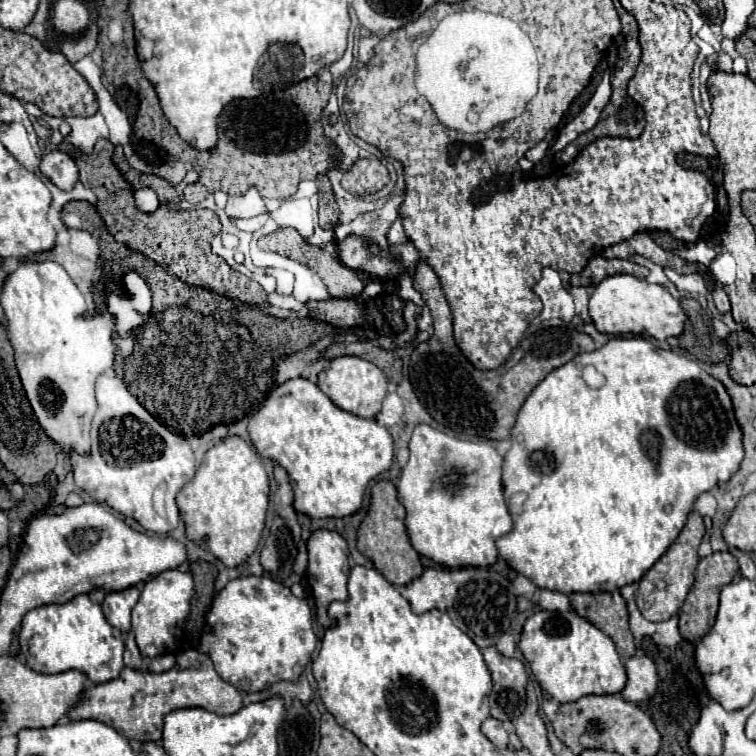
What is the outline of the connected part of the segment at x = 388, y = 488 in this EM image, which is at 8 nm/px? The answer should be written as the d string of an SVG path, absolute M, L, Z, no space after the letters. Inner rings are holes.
M377 480L375 486L371 488L369 510L357 530L357 548L395 586L405 586L407 582L417 578L423 570L423 566L419 562L419 554L409 544L403 520L405 520L405 508L397 500L397 490L395 490L393 482Z

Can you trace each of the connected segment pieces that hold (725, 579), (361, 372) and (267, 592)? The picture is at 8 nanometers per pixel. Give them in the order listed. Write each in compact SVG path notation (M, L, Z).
M713 552L711 556L699 560L697 572L695 572L695 584L679 610L679 632L685 640L697 642L699 638L703 638L709 632L709 628L713 626L715 616L717 616L719 592L723 586L727 586L735 578L737 570L739 570L739 564L737 564L735 556L731 556L729 552Z
M341 356L341 358L331 360L327 370L319 372L317 386L331 398L333 404L361 418L375 418L381 410L383 398L387 396L385 374L373 362L367 362L359 356Z
M247 576L227 582L227 586L213 596L213 604L205 616L205 624L211 632L201 634L199 650L211 658L219 676L241 692L259 692L279 680L297 680L317 646L317 636L313 634L311 626L311 608L307 600L295 598L285 584L269 576Z

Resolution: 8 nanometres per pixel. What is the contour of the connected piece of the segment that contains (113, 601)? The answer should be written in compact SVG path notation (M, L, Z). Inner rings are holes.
M127 588L121 592L111 592L105 596L103 606L103 614L107 618L107 622L121 630L127 632L131 628L131 610L139 600L139 590L137 588Z

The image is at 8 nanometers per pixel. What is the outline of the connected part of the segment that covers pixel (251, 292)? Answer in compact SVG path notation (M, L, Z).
M101 140L95 144L93 152L89 156L77 158L77 166L81 172L83 186L91 188L97 196L97 212L101 214L107 230L115 236L117 242L127 244L129 248L149 256L157 264L165 266L171 274L175 274L179 280L201 286L207 290L213 290L227 298L237 298L251 306L263 306L267 304L267 294L263 288L243 276L241 272L235 272L221 256L211 254L211 240L220 233L221 222L215 212L193 208L193 210L165 210L159 208L153 214L143 214L137 210L133 202L133 190L121 176L121 172L111 162L113 144L109 140Z

